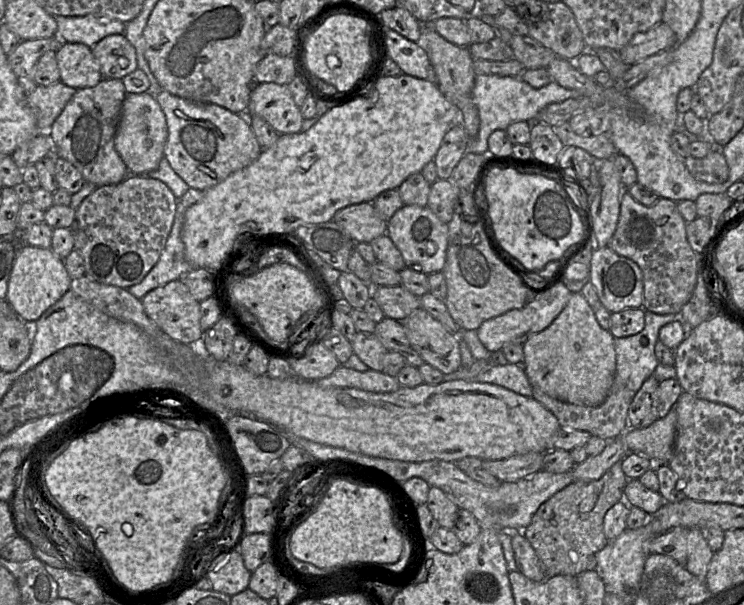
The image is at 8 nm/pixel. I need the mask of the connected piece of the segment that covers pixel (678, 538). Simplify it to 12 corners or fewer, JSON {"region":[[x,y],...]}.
{"region":[[675,527],[647,553],[669,556],[705,580],[713,556],[701,529]]}

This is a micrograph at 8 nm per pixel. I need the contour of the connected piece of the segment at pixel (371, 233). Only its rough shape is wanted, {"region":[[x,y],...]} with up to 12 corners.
{"region":[[372,203],[338,210],[332,221],[355,243],[387,233]]}

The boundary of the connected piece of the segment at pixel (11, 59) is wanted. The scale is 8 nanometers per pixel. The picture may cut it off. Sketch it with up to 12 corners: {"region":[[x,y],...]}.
{"region":[[58,36],[22,40],[7,55],[25,89],[35,89],[34,68],[48,51],[57,51]]}

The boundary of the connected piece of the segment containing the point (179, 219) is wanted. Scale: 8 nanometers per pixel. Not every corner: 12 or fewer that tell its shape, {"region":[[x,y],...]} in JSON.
{"region":[[203,192],[177,199],[174,222],[159,260],[140,283],[128,288],[142,299],[181,279],[191,269],[181,230],[186,210]]}

